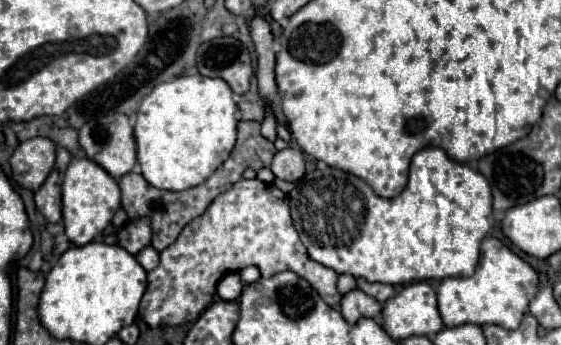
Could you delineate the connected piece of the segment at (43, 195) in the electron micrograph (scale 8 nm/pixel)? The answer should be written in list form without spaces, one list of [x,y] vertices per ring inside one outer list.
[[[57,170],[49,174],[45,184],[35,192],[37,210],[45,216],[47,222],[61,222],[61,178]]]

